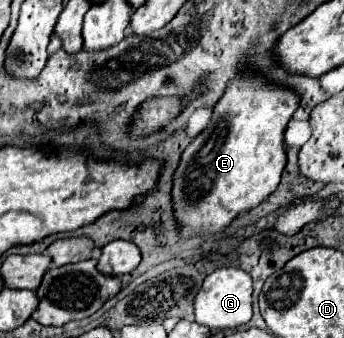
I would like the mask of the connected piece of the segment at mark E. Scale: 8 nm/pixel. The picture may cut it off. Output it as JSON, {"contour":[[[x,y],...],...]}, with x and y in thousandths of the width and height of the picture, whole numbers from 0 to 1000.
{"contour":[[[686,225],[669,237],[651,284],[622,314],[616,355],[552,432],[529,450],[517,497],[500,521],[500,621],[529,704],[616,698],[651,686],[692,633],[709,633],[762,604],[808,550],[814,515],[831,485],[826,385],[837,355],[866,320],[866,284],[843,266],[802,260],[756,231]]]}

